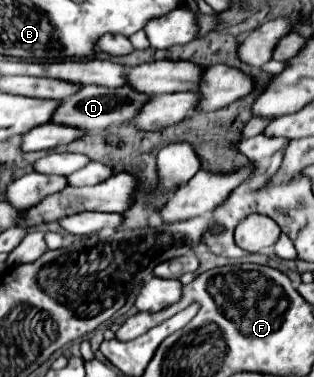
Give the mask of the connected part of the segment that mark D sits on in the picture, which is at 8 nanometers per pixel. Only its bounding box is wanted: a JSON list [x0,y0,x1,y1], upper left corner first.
[51,86,149,130]

